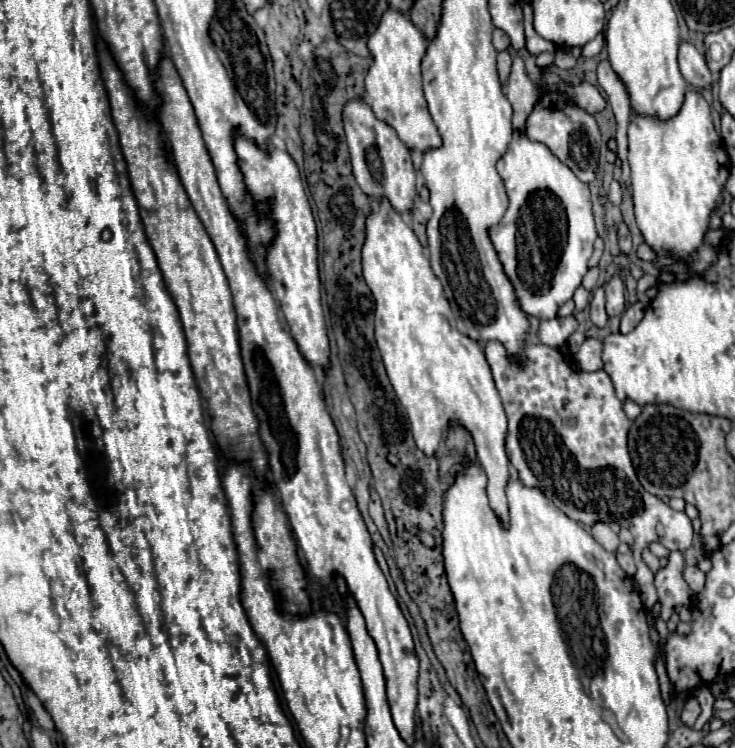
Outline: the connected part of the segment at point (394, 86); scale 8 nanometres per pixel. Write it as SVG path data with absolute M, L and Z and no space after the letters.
M388 8L382 14L382 20L376 32L368 40L368 48L372 52L372 66L366 74L366 96L364 102L372 108L378 120L386 122L396 130L400 140L418 152L428 152L440 148L440 134L432 122L432 116L426 106L426 98L422 92L422 74L420 62L426 54L428 40L424 34L400 12Z

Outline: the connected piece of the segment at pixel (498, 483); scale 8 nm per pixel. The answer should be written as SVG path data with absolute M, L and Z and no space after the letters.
M386 198L380 202L378 212L372 212L366 220L366 242L362 248L362 272L376 300L376 342L382 354L382 362L386 366L390 384L400 404L408 412L408 420L412 426L416 446L424 454L434 456L444 432L450 426L464 426L474 440L478 464L488 476L490 506L494 514L498 516L500 524L508 528L506 484L510 480L510 470L508 470L508 456L504 450L504 438L508 432L508 424L506 424L506 414L504 414L498 390L492 380L490 366L486 362L482 346L476 340L458 332L456 318L448 306L448 300L444 298L440 280L432 274L430 262L422 254L422 246L416 234L412 232L410 226L402 222L400 214L390 206Z

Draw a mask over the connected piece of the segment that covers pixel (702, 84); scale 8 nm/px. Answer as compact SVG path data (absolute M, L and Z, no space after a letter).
M690 42L680 44L680 54L678 54L678 64L682 70L682 76L692 88L706 90L712 86L712 74L706 66L704 56L694 48Z

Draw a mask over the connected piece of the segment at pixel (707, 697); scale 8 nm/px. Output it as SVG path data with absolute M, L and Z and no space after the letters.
M702 686L700 688L700 692L698 692L698 702L700 702L700 706L702 706L702 714L700 714L700 718L698 718L698 722L696 722L696 730L702 730L702 726L712 718L712 704L714 704L714 696L710 694L710 690L708 690L708 686Z

